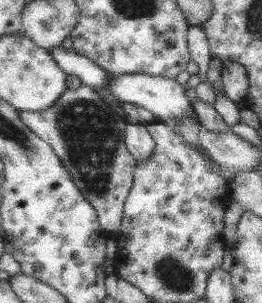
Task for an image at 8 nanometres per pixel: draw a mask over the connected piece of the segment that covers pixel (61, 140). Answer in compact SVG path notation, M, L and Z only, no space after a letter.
M91 86L69 88L61 99L45 111L22 111L21 119L49 141L64 161L78 188L97 209L102 228L115 236L123 227L125 202L133 190L139 161L126 144L127 120L122 118L108 102L104 102Z

